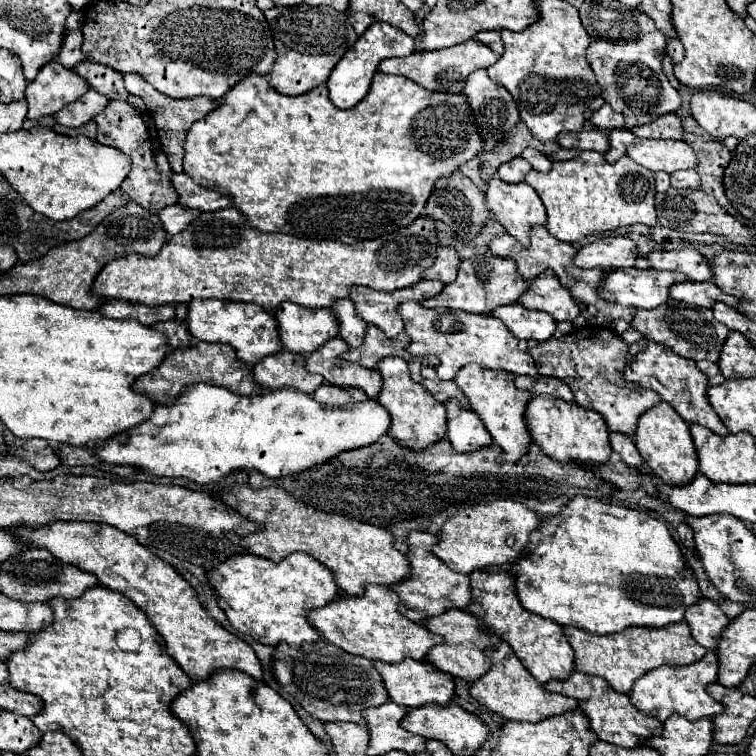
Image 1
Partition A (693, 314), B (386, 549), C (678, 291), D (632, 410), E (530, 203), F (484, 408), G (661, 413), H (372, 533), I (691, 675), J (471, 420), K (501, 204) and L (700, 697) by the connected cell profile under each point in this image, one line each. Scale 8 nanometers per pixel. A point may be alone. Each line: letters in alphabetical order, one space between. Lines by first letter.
A
B H
C
D
E K
F
G
I L
J

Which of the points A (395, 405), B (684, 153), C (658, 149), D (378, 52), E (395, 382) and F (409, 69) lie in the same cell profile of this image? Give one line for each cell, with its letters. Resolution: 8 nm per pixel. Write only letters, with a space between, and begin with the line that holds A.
A E
B C
D
F

